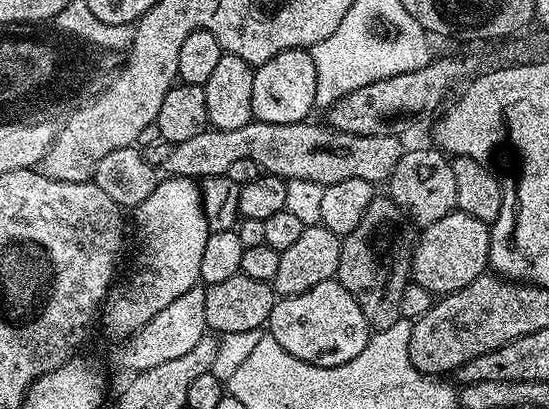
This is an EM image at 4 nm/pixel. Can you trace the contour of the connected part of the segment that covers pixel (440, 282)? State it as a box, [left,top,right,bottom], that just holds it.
[411,211,491,297]

